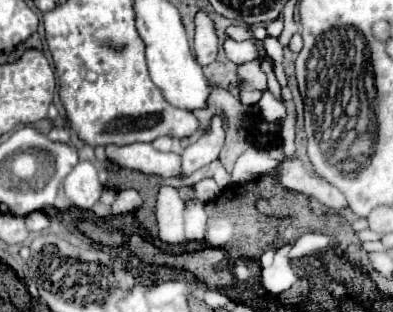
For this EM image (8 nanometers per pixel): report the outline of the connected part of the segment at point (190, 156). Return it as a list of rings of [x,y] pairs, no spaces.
[[[212,116],[210,128],[200,136],[200,140],[182,150],[182,154],[180,154],[180,158],[182,158],[180,178],[188,178],[196,170],[200,170],[202,166],[218,160],[222,146],[224,146],[224,122],[220,116]]]

